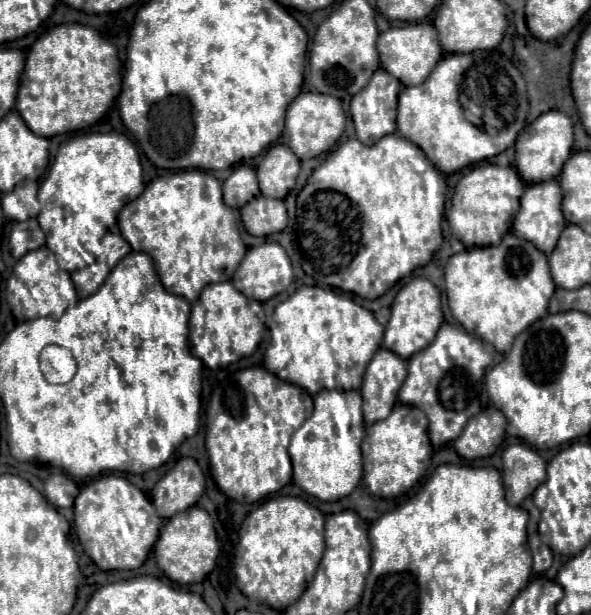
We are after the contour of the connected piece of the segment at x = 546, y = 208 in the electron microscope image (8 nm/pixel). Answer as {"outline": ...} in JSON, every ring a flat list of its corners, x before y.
{"outline":[[542,181,542,183,530,185,520,199,520,211,514,217,512,233,516,233,516,237,520,237,520,239,532,241,546,255,552,253,552,249,556,247,556,241,560,237,560,231,566,227,560,205,562,205,562,189,560,189,558,181]]}

